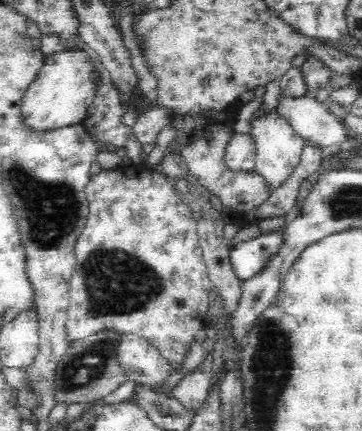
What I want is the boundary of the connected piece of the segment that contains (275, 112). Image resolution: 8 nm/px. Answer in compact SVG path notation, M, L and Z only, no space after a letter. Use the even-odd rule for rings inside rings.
M278 107L260 108L253 113L249 121L249 135L256 145L256 170L273 187L279 187L294 172L307 141L293 129L288 118L279 113Z

